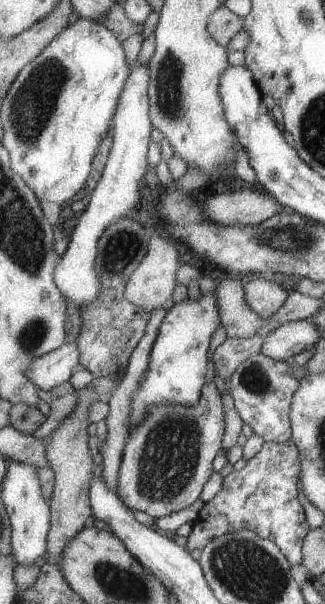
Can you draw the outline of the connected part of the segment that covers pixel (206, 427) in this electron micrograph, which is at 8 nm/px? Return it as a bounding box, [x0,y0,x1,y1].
[117,382,225,520]

